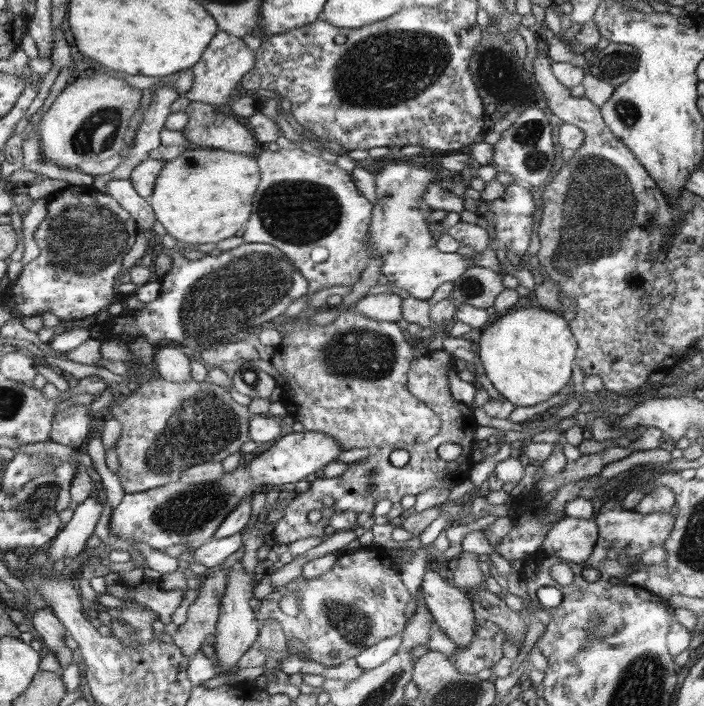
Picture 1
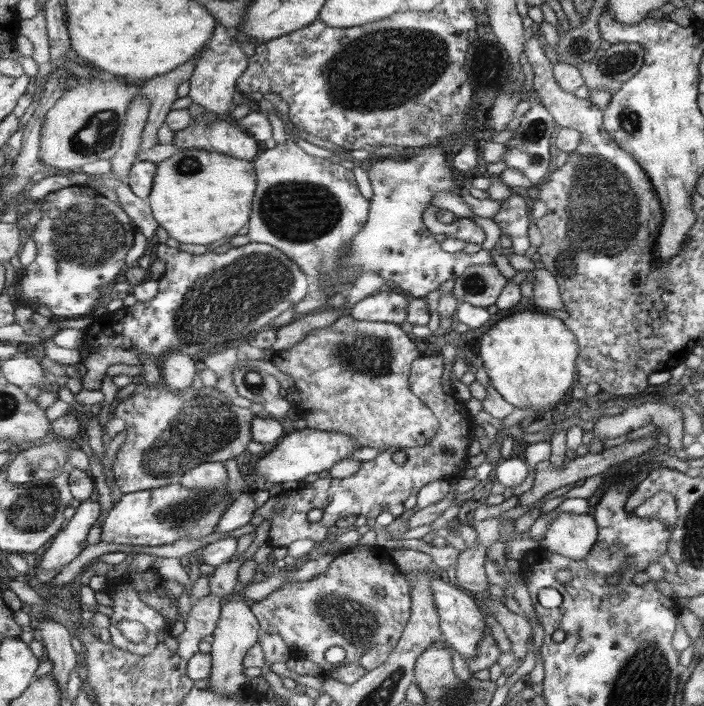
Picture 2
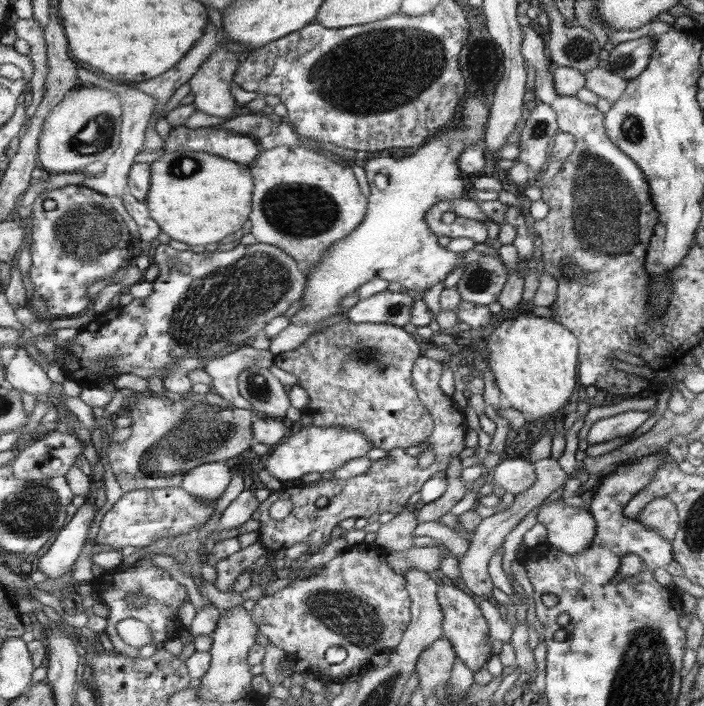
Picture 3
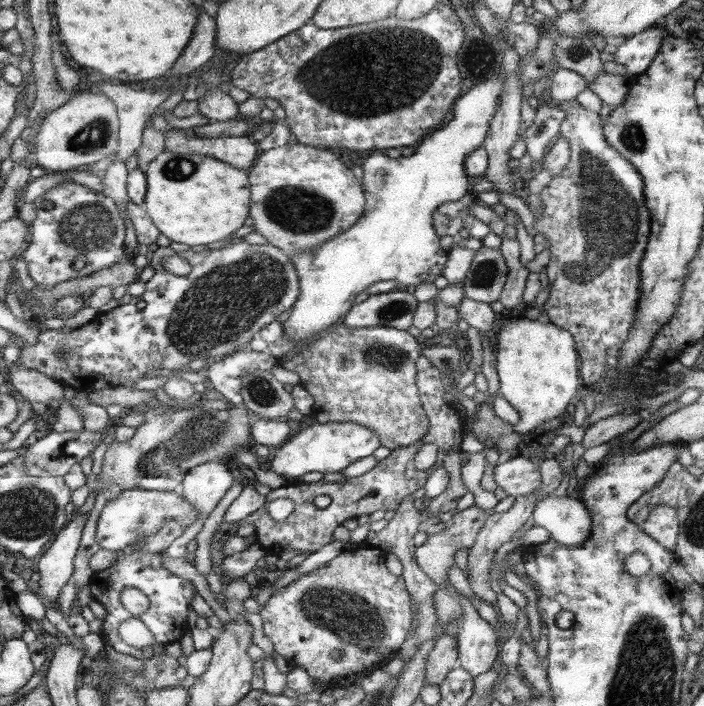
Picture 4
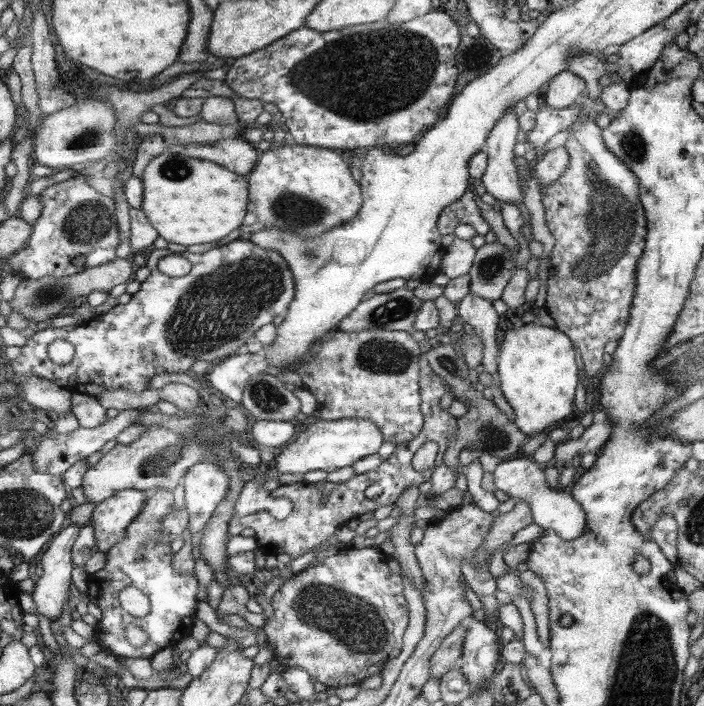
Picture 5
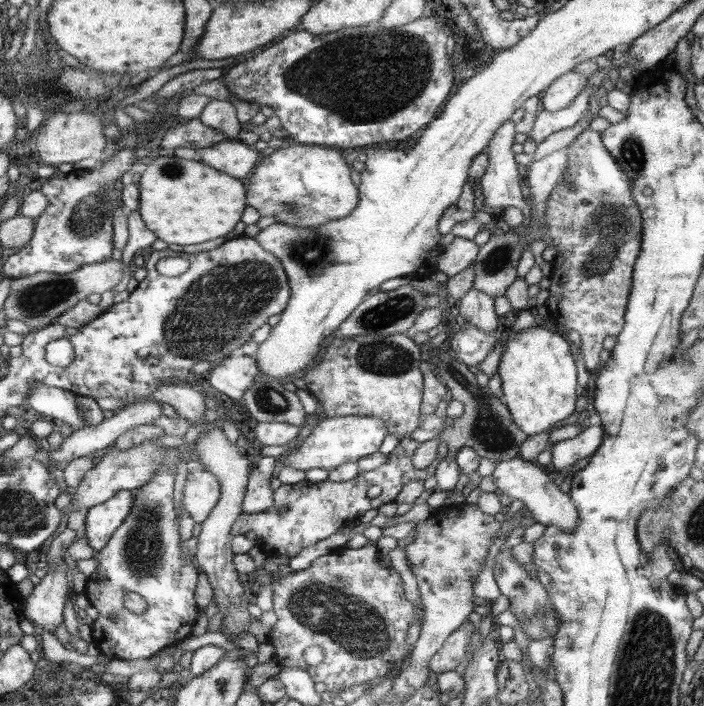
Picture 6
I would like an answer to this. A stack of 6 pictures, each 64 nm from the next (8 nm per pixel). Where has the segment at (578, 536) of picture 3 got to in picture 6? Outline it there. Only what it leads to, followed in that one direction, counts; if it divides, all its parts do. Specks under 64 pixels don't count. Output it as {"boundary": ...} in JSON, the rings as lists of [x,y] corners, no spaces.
{"boundary":[[[518,456],[511,460],[496,462],[496,469],[492,476],[499,492],[508,495],[512,500],[524,502],[524,507],[533,514],[535,522],[540,522],[548,528],[560,528],[562,532],[572,534],[580,522],[578,509],[569,494],[562,492],[548,474],[549,468],[527,462]]]}

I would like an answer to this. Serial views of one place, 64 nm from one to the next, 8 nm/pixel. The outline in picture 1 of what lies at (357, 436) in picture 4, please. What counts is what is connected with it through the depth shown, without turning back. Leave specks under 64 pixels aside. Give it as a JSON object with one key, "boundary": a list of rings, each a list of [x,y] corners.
{"boundary":[[[293,432],[286,434],[283,438],[278,439],[268,451],[256,456],[250,460],[248,466],[236,468],[232,472],[224,472],[217,480],[213,482],[202,482],[201,484],[186,484],[179,479],[177,482],[166,484],[165,486],[154,488],[150,491],[136,492],[134,494],[125,494],[121,504],[112,510],[108,527],[110,532],[118,538],[132,542],[132,539],[146,541],[151,548],[158,551],[166,550],[176,544],[184,544],[188,550],[202,547],[202,544],[215,536],[215,532],[226,516],[230,515],[234,509],[238,508],[244,501],[244,498],[252,496],[258,486],[294,486],[301,480],[306,479],[312,473],[324,469],[328,463],[336,461],[344,450],[335,444],[333,439],[320,432]]]}

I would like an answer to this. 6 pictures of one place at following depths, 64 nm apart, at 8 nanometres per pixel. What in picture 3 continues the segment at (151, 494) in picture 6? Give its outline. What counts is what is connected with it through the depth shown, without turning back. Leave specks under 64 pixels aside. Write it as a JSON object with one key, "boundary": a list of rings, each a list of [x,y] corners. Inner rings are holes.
{"boundary":[[[140,559],[123,571],[116,569],[112,571],[105,570],[97,578],[97,585],[93,586],[93,588],[93,592],[96,592],[100,596],[101,602],[106,604],[110,609],[110,613],[106,618],[107,628],[105,632],[109,635],[115,650],[119,653],[126,653],[131,657],[148,658],[157,651],[156,644],[160,644],[160,642],[164,643],[172,638],[178,638],[183,630],[186,629],[179,618],[178,612],[182,612],[183,604],[186,604],[186,600],[190,600],[190,592],[188,592],[186,586],[178,584],[178,580],[174,580],[174,578],[169,576],[169,573],[159,568],[158,564],[151,564]],[[130,592],[146,596],[148,602],[140,605],[140,607],[130,607],[130,603],[126,603],[126,596]],[[125,618],[140,620],[140,622],[144,622],[148,626],[150,632],[153,634],[150,644],[136,648],[122,640],[122,637],[117,633],[116,625],[118,621]]]}

